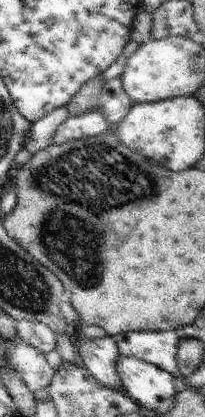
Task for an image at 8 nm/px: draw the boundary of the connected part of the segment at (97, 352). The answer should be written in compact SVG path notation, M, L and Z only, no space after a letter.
M106 336L100 340L86 339L86 342L80 347L79 353L85 367L103 387L120 391L128 396L117 369L121 356L113 337Z

